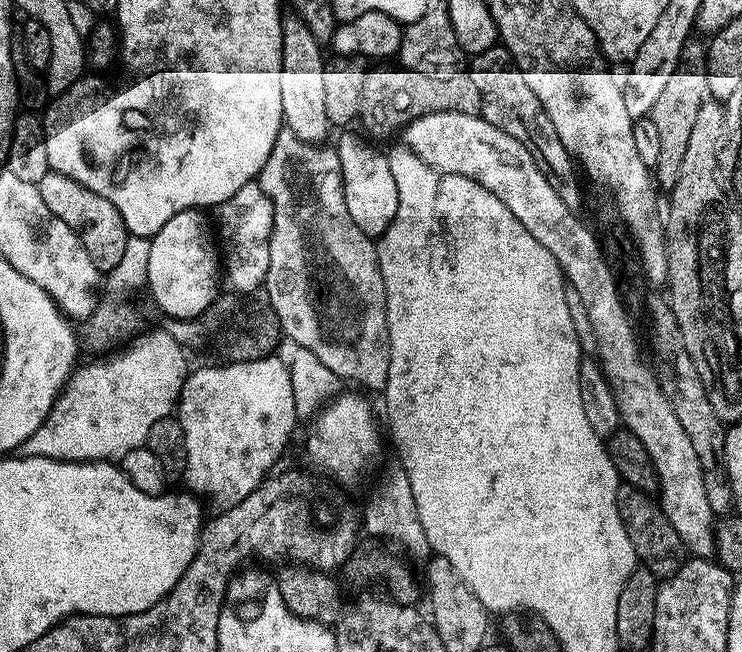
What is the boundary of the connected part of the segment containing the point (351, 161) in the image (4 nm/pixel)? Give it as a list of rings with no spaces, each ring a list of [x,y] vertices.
[[[352,130],[341,131],[344,133],[334,141],[344,183],[346,207],[350,210],[355,225],[364,234],[379,238],[384,235],[390,222],[394,222],[394,214],[398,212],[398,186],[394,183],[394,173],[390,171],[387,155],[383,151],[380,153],[367,135],[359,131],[348,131]]]

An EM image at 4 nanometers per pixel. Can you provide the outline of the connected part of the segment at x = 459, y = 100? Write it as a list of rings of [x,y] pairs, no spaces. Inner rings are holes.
[[[403,66],[396,68],[373,67],[368,80],[362,86],[362,106],[359,123],[364,123],[363,131],[369,137],[392,136],[408,127],[410,122],[431,112],[461,112],[477,114],[482,106],[482,94],[470,78],[464,80],[427,80],[425,73]]]

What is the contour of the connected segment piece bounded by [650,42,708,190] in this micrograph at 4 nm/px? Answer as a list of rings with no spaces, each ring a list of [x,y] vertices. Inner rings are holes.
[[[689,42],[685,46],[680,67],[676,68],[674,75],[666,81],[666,86],[662,89],[661,96],[654,101],[650,113],[658,128],[660,144],[658,162],[654,167],[654,180],[664,190],[671,190],[674,182],[678,182],[678,174],[686,158],[686,145],[690,142],[690,130],[694,130],[698,110],[702,110],[708,94],[705,51],[703,43],[700,45]]]

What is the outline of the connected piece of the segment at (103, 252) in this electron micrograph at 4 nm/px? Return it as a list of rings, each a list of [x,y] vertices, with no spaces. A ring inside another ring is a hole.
[[[51,170],[46,174],[46,178],[40,180],[38,187],[46,206],[50,206],[52,213],[58,218],[62,218],[62,222],[66,222],[77,230],[84,230],[84,227],[88,227],[88,236],[86,232],[84,245],[101,273],[107,274],[112,271],[114,266],[118,266],[118,261],[122,259],[122,254],[129,241],[125,237],[123,238],[126,236],[124,219],[108,201],[98,194],[94,194],[94,190],[74,182],[74,178]]]

